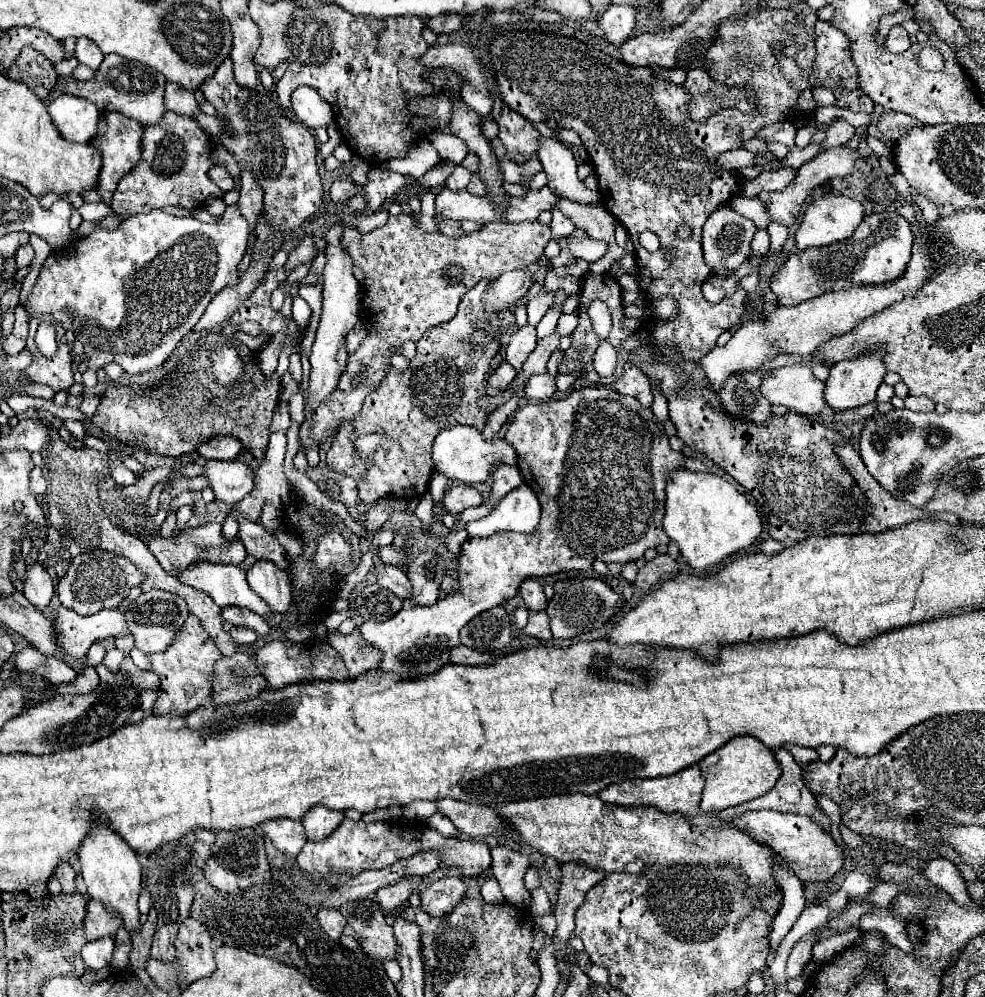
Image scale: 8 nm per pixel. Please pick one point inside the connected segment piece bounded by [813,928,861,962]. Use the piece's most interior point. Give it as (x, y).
(827, 948)

